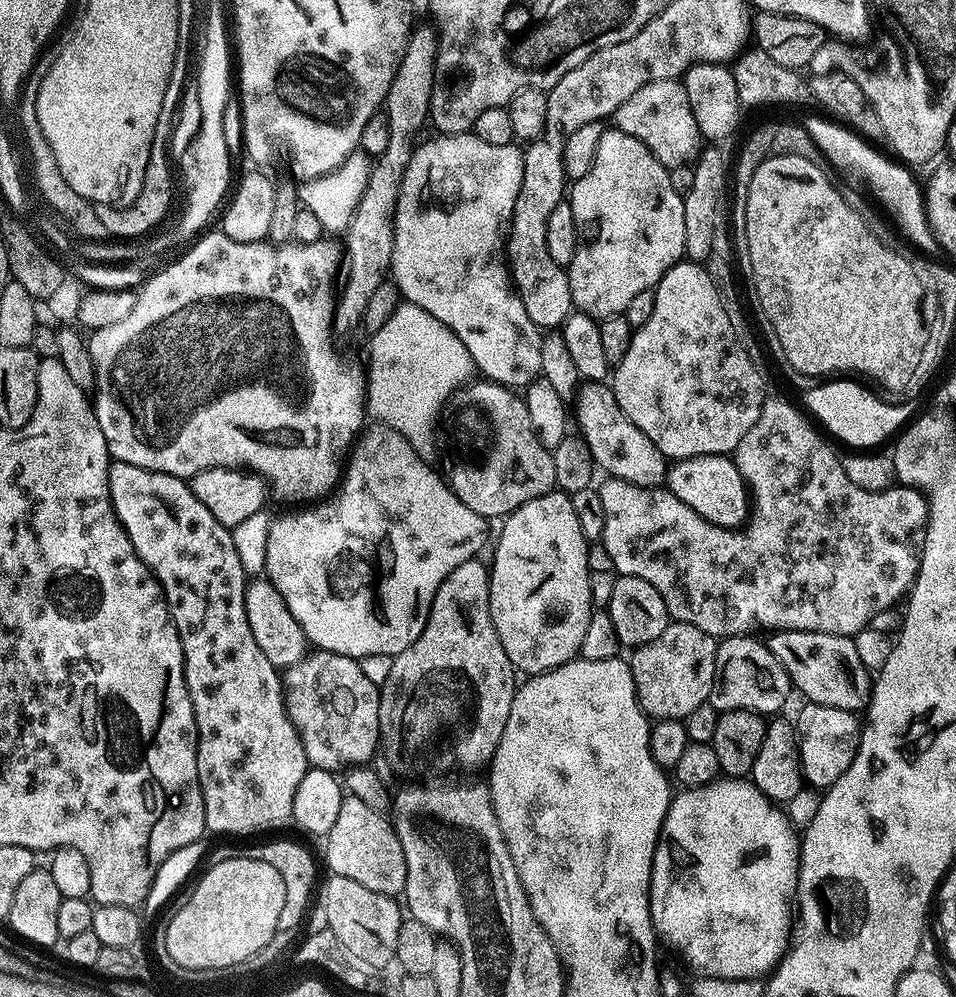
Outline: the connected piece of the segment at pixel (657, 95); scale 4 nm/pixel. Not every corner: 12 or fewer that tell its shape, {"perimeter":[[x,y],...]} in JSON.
{"perimeter":[[679,79],[652,80],[614,114],[671,170],[702,152]]}

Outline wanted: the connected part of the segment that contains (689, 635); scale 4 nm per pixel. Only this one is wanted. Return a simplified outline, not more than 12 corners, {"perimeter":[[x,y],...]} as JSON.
{"perimeter":[[670,622],[631,653],[636,700],[683,720],[716,686],[717,637]]}

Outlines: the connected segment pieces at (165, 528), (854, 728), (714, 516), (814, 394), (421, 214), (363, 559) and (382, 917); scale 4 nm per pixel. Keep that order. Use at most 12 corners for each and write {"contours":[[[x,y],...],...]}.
{"contours":[[[108,469],[184,651],[209,833],[293,823],[309,770],[231,531]],[[811,702],[794,727],[805,781],[827,790],[854,762],[857,713]],[[685,456],[666,487],[703,520],[739,527],[750,493],[735,459]],[[832,378],[803,407],[829,437],[872,450],[909,423],[912,404]],[[436,134],[391,279],[497,384],[541,375],[506,259],[524,153]],[[398,430],[275,517],[264,572],[317,649],[402,654],[484,544]],[[329,875],[323,923],[355,960],[395,961],[404,921],[391,896]]]}

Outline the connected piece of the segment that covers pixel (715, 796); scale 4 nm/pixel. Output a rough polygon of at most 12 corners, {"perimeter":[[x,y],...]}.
{"perimeter":[[748,778],[677,791],[656,939],[697,977],[789,947],[800,841]]}

